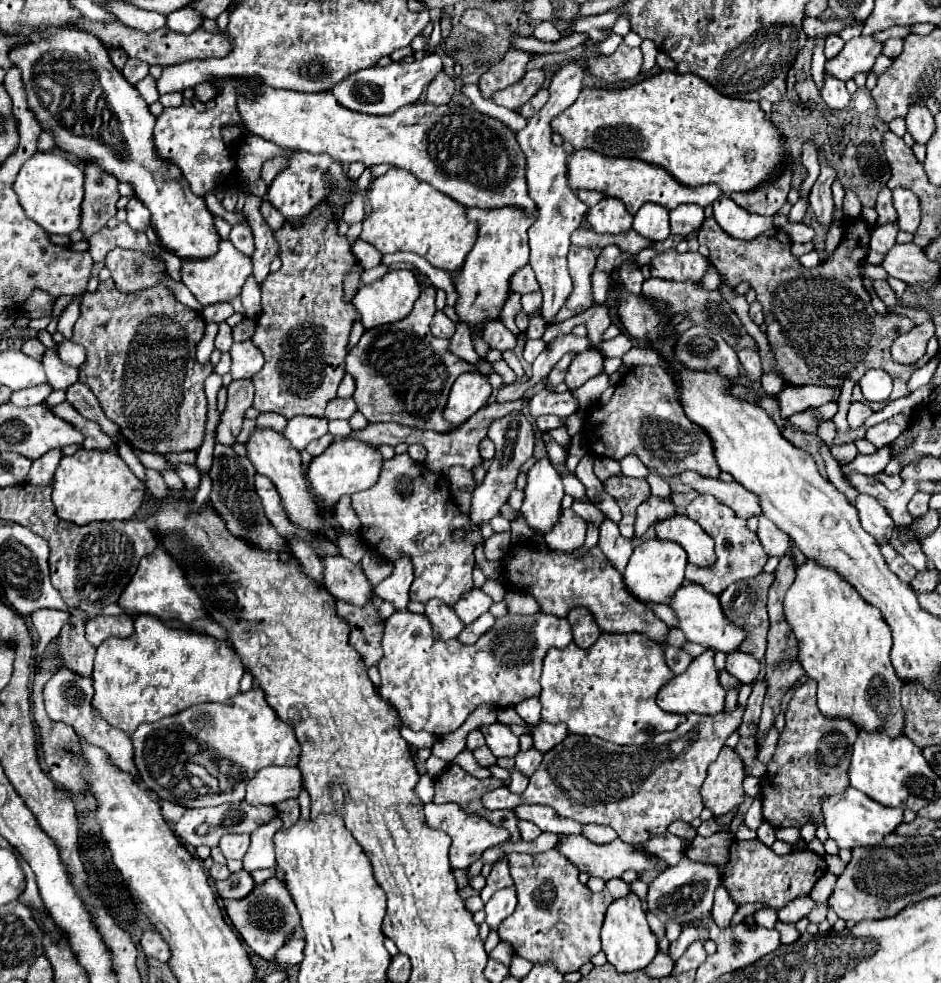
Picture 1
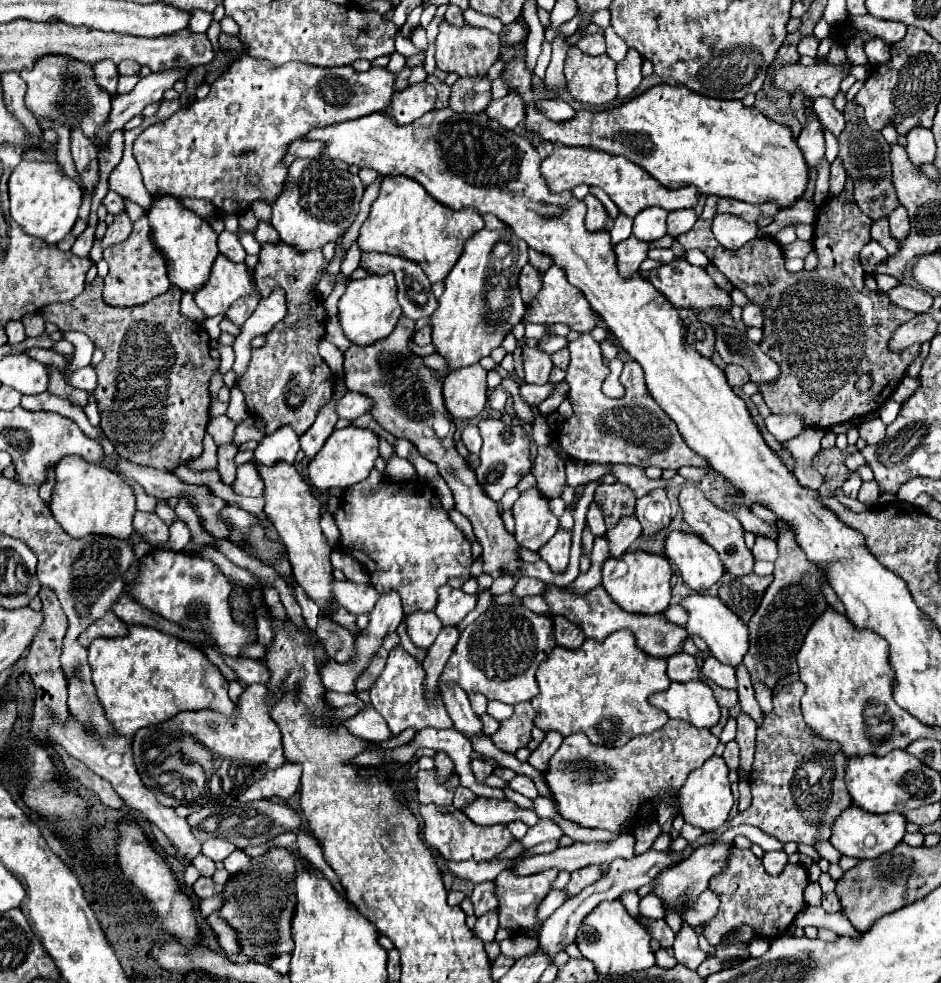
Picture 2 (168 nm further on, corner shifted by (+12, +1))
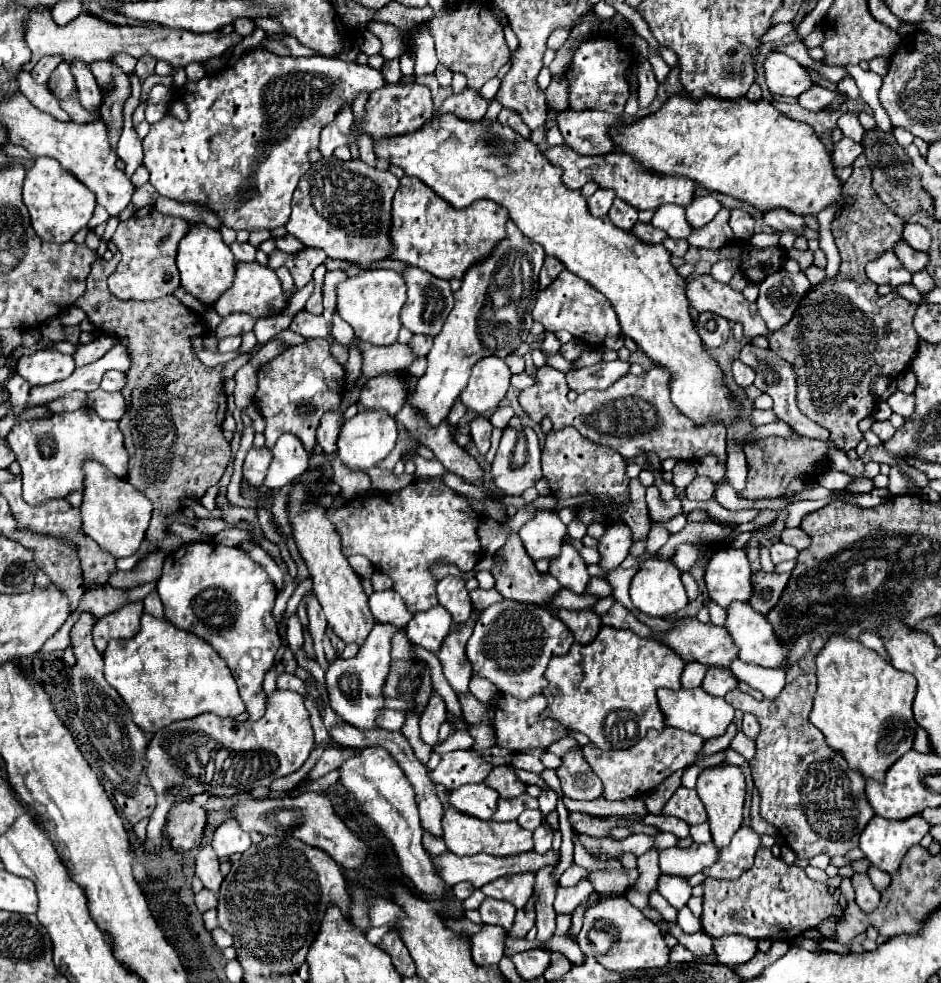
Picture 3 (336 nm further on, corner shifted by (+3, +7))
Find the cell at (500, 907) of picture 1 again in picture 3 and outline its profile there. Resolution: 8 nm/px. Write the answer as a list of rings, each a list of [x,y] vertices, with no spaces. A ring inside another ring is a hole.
[[[483,926],[479,934],[471,938],[471,954],[477,966],[497,966],[503,958],[503,944],[505,944],[505,930],[499,926]]]

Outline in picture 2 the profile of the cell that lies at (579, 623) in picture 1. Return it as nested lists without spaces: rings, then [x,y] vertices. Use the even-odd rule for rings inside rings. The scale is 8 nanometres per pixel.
[[[554,616],[552,620],[554,620],[554,636],[556,636],[558,646],[568,648],[568,650],[576,650],[582,646],[586,636],[578,624],[570,622],[564,616]]]

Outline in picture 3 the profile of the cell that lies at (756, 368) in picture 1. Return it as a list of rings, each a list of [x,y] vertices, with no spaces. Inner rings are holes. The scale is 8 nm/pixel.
[[[735,360],[733,362],[733,380],[741,386],[741,388],[747,388],[753,384],[755,380],[755,370],[745,366],[741,360]]]

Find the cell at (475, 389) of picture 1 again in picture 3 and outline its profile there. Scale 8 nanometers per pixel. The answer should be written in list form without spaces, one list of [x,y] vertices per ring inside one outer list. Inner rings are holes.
[[[487,356],[473,366],[469,386],[463,392],[461,402],[477,414],[493,410],[509,390],[509,380],[511,372],[505,360],[497,356]]]

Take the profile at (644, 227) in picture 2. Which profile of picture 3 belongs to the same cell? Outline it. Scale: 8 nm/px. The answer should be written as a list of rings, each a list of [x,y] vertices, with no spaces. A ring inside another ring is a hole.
[[[671,204],[657,208],[651,224],[665,230],[667,236],[671,238],[687,238],[693,230],[685,220],[685,208],[671,206]]]

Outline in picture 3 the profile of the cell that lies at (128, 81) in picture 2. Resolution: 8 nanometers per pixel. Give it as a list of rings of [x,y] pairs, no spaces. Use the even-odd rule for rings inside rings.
[[[115,54],[115,56],[111,58],[111,62],[113,62],[115,66],[119,66],[125,74],[131,74],[131,72],[135,70],[135,64],[137,64],[137,60],[131,58],[129,54]]]

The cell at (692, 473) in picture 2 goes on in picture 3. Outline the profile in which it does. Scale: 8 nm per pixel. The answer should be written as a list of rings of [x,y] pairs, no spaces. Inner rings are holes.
[[[679,462],[673,470],[673,484],[679,488],[685,488],[693,478],[697,476],[693,462]]]

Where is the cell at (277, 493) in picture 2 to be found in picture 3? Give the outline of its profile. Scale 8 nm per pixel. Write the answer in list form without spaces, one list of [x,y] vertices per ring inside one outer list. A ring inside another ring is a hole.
[[[293,486],[291,498],[289,498],[289,518],[293,524],[293,536],[299,546],[299,552],[309,568],[309,574],[313,578],[313,592],[317,600],[323,606],[323,612],[327,616],[327,624],[333,628],[333,632],[345,642],[345,644],[357,644],[363,646],[367,640],[371,628],[375,626],[375,618],[367,604],[367,594],[361,586],[359,576],[349,566],[347,558],[341,552],[339,534],[335,534],[335,528],[325,516],[325,508],[311,502],[309,508],[305,508],[305,502],[309,500],[309,494],[303,486]]]

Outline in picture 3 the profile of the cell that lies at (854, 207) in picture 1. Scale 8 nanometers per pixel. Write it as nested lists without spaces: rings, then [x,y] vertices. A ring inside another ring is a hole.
[[[843,138],[843,140],[839,140],[839,142],[833,144],[833,162],[835,162],[837,168],[839,166],[851,166],[861,152],[863,152],[861,144]]]

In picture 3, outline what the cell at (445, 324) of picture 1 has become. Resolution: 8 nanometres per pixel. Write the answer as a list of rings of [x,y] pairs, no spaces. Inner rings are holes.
[[[417,334],[417,336],[413,336],[409,340],[409,348],[411,348],[411,352],[415,356],[427,356],[429,350],[431,350],[431,346],[433,346],[433,338],[425,338],[421,334]]]

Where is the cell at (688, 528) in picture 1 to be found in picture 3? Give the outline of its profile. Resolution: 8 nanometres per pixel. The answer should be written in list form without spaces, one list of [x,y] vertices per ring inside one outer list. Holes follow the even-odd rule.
[[[733,548],[717,550],[707,562],[705,584],[709,598],[725,610],[733,602],[749,602],[753,582],[745,552]]]

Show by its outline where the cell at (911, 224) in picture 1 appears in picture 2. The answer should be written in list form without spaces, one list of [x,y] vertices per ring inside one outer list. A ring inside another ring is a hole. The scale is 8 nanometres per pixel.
[[[898,204],[890,216],[888,216],[888,222],[890,222],[890,234],[896,238],[896,240],[902,240],[908,236],[910,232],[910,222],[908,222],[908,212],[902,204]]]

